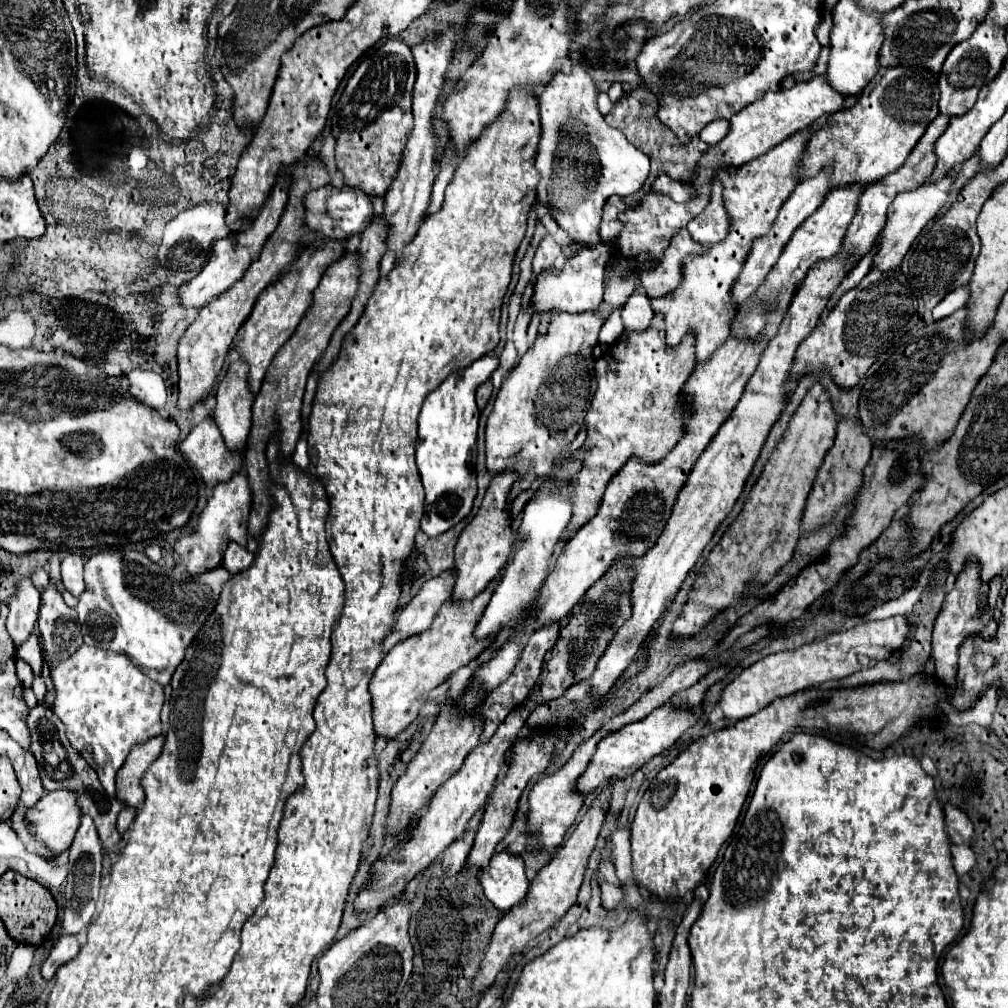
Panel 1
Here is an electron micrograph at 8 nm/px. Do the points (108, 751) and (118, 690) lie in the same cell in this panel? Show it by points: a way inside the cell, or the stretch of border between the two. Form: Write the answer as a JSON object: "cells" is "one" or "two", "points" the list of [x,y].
{"cells":"one","points":[[108,731]]}

